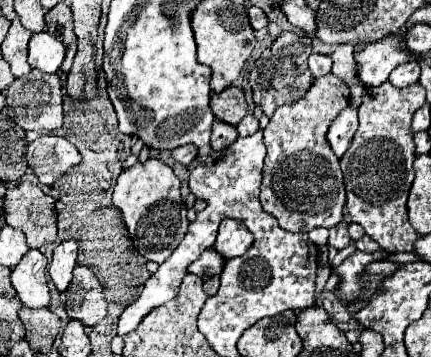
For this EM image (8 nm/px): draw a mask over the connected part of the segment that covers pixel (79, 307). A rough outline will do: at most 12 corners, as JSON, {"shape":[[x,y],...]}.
{"shape":[[78,264],[64,292],[66,312],[84,326],[106,316],[96,274]]}

